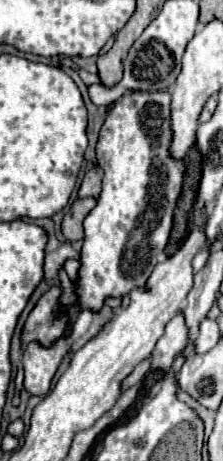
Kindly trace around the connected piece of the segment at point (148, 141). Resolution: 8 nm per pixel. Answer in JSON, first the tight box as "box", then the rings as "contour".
{"box":[73,91,183,311],"contour":[[[133,91],[123,95],[109,115],[105,117],[105,123],[99,131],[99,141],[97,141],[97,163],[103,169],[103,191],[97,199],[95,209],[85,217],[83,229],[83,247],[79,251],[79,277],[73,283],[77,291],[77,305],[81,311],[85,307],[89,311],[101,311],[105,305],[107,297],[125,297],[133,289],[141,287],[145,291],[147,277],[155,263],[159,261],[159,253],[163,255],[171,223],[173,223],[173,213],[175,205],[181,193],[183,185],[183,161],[173,159],[169,155],[169,143],[171,143],[171,95],[167,91],[151,91],[151,93],[141,93]]]}

